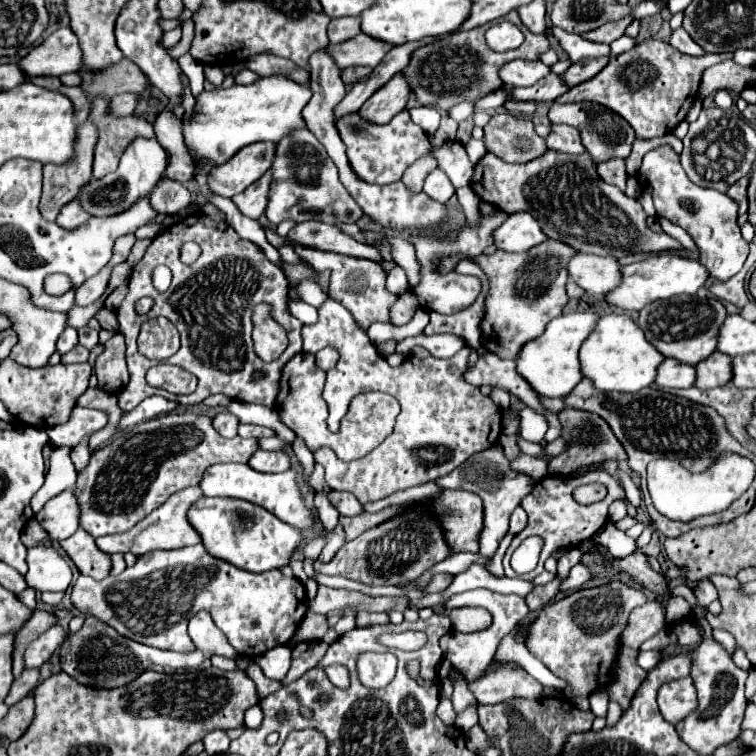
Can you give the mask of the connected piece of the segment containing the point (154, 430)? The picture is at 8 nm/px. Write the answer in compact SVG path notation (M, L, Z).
M186 411L186 413L166 413L156 419L144 421L140 425L130 427L128 431L118 433L118 437L92 453L88 467L78 475L76 481L76 497L82 507L80 515L80 527L88 531L92 537L112 535L112 533L124 533L132 529L138 521L142 521L148 513L152 513L156 507L160 507L172 493L198 485L206 473L208 467L216 463L248 463L252 453L258 449L258 439L224 439L216 429L212 427L212 415L204 415L202 411Z

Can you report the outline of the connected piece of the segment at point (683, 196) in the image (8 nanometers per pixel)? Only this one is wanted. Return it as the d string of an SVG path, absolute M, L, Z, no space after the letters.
M660 145L644 155L640 183L652 191L658 215L680 225L694 239L694 243L700 247L700 263L708 267L714 279L728 281L742 269L748 257L748 243L740 235L738 203L734 199L716 199L716 191L694 185L684 173L680 157L670 145Z

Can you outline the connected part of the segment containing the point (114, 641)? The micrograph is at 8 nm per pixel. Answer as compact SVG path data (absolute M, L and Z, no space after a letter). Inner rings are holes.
M86 617L82 629L76 633L70 633L70 637L62 643L60 667L78 683L88 685L92 689L116 689L116 687L124 687L132 683L146 669L158 669L164 665L180 665L182 669L198 669L212 655L226 655L232 659L238 657L232 645L226 643L224 633L220 633L216 627L206 629L204 643L196 647L194 653L174 653L174 651L158 651L154 647L128 641L128 637L116 633L116 629L112 629L110 625L100 623L96 617Z

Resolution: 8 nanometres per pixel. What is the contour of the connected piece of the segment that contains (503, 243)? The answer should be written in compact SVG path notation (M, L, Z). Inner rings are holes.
M512 213L500 229L494 233L496 247L502 251L512 253L524 253L540 243L544 243L548 237L542 233L538 221L530 213Z

